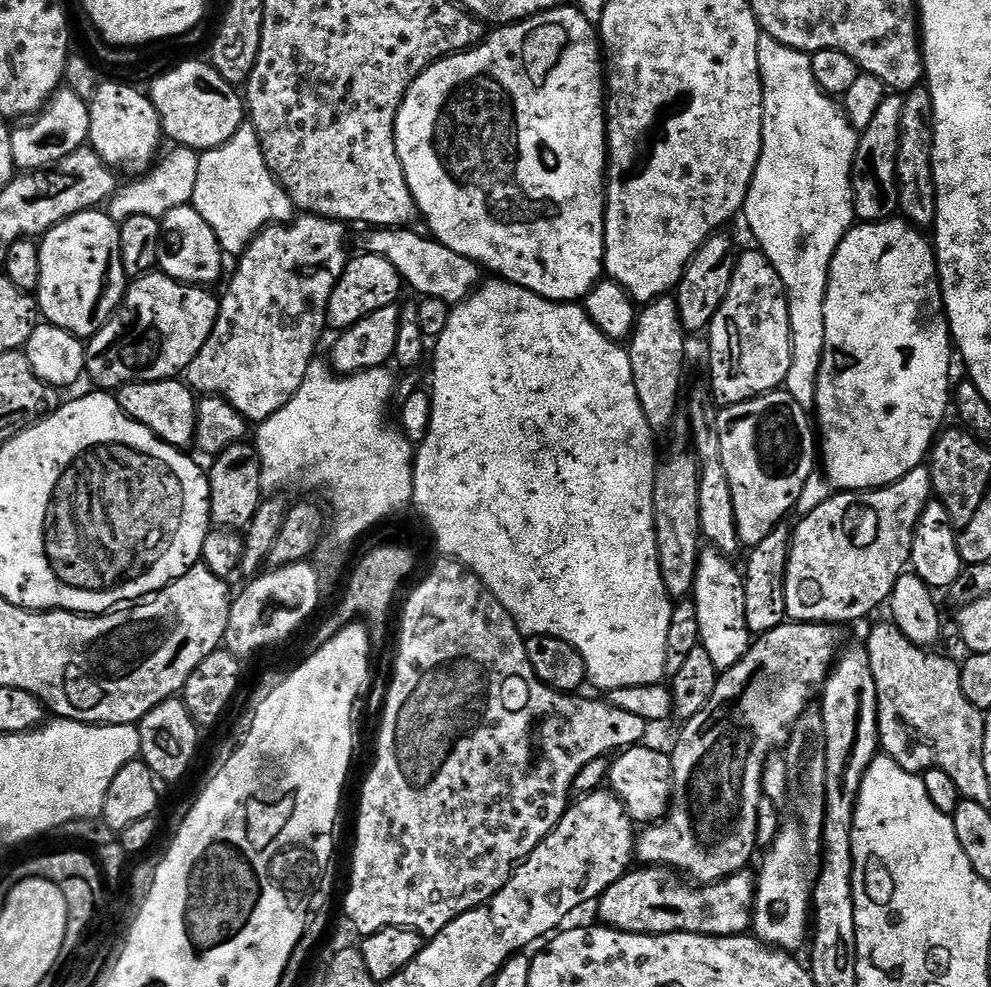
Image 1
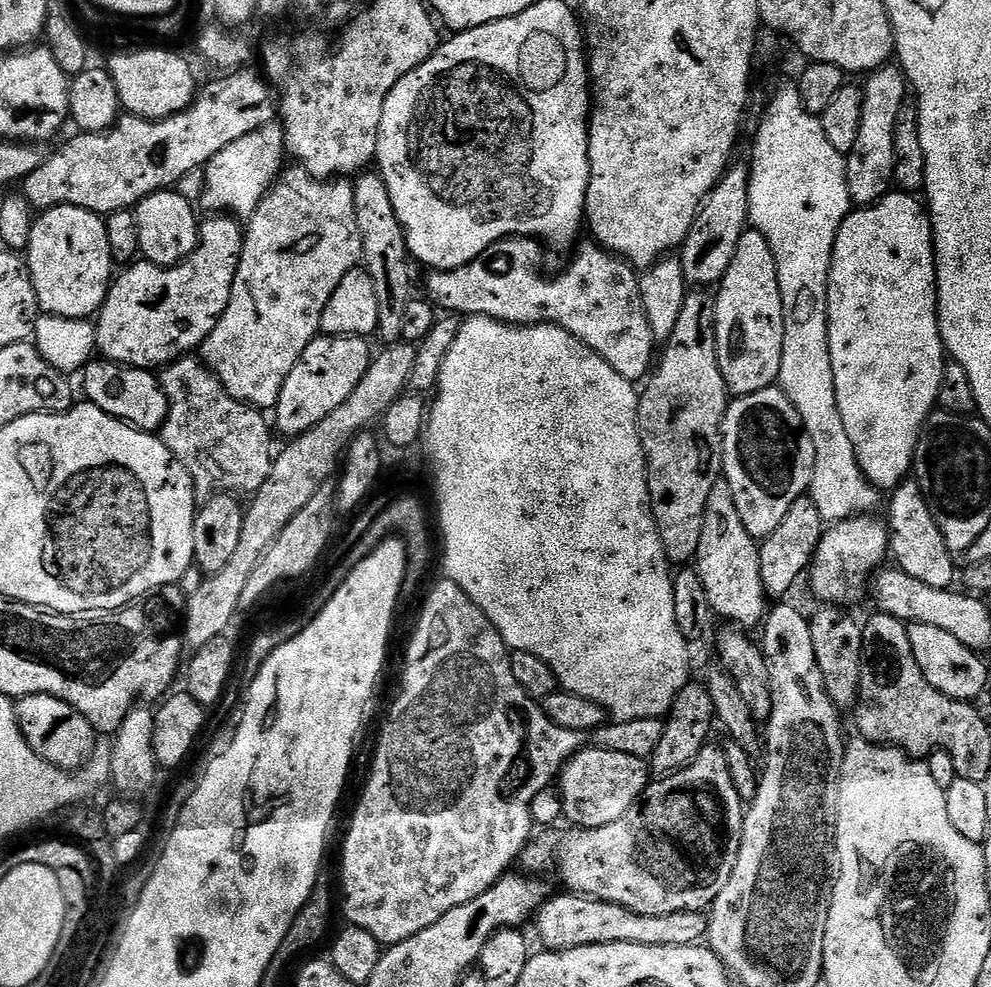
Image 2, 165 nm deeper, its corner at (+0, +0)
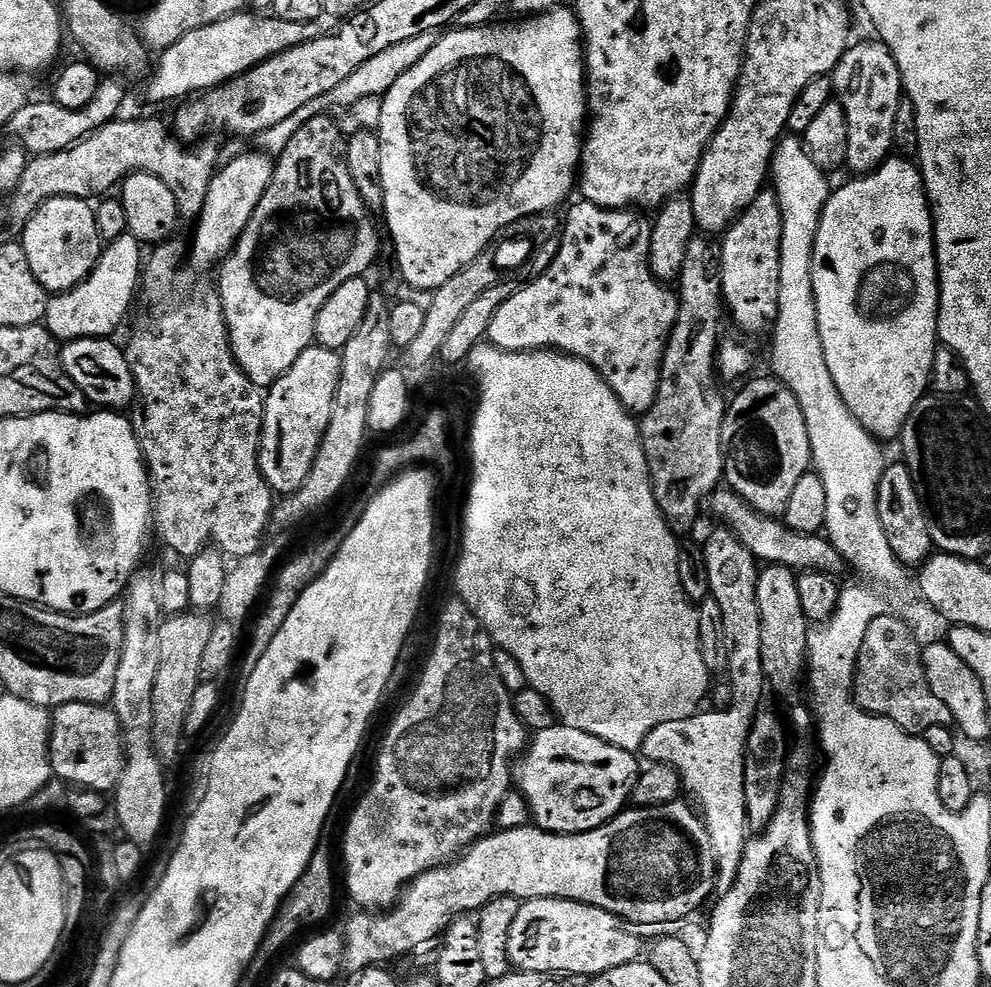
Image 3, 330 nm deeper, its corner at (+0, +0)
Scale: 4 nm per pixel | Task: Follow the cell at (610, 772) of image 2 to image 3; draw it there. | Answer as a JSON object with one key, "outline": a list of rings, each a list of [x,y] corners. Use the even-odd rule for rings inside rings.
{"outline":[[[558,722],[550,730],[542,730],[531,737],[515,765],[514,784],[528,804],[535,827],[544,832],[557,832],[559,836],[573,836],[601,828],[625,811],[638,775],[636,759],[633,753],[610,746],[602,742],[602,738],[594,738],[569,724]]]}

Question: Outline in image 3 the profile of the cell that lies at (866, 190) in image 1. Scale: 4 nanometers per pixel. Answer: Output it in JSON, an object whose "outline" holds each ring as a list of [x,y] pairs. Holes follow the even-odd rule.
{"outline":[[[882,42],[875,43],[853,43],[838,62],[835,72],[831,73],[835,99],[839,100],[842,110],[846,110],[848,141],[844,163],[852,174],[874,172],[893,155],[896,143],[894,122],[905,95],[891,50]]]}

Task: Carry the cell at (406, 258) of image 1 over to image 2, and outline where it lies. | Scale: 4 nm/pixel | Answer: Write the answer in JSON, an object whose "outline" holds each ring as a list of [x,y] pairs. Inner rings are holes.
{"outline":[[[595,243],[579,248],[568,269],[549,280],[539,276],[524,256],[514,257],[512,268],[505,272],[495,272],[484,258],[457,268],[432,270],[427,273],[426,296],[437,309],[464,318],[489,316],[504,324],[558,324],[610,362],[622,378],[643,381],[654,368],[654,341],[642,306],[637,269]]]}

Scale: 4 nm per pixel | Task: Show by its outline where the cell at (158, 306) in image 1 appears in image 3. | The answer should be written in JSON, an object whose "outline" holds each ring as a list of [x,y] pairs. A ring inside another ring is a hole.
{"outline":[[[263,150],[244,152],[236,156],[225,168],[221,167],[210,182],[210,190],[206,190],[206,202],[200,215],[194,221],[196,237],[190,244],[190,264],[208,272],[212,267],[223,265],[228,259],[236,243],[242,238],[258,202],[262,202],[262,194],[272,181],[276,169],[273,157]]]}

